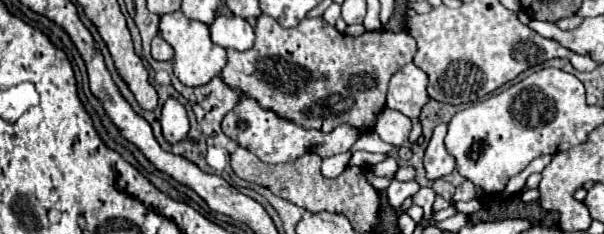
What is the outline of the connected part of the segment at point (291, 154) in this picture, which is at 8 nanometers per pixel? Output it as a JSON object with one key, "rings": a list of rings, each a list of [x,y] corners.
{"rings":[[[240,98],[240,104],[236,104],[236,108],[232,108],[232,112],[228,112],[228,116],[224,116],[222,130],[228,138],[236,140],[242,148],[248,148],[252,154],[256,154],[262,162],[268,162],[268,164],[288,164],[288,162],[298,160],[300,156],[304,156],[304,152],[316,152],[322,158],[328,158],[328,156],[334,156],[340,152],[348,152],[350,146],[362,134],[360,130],[354,130],[348,124],[338,126],[330,134],[322,134],[316,130],[304,130],[288,120],[278,118],[274,112],[260,108],[250,98]]]}

